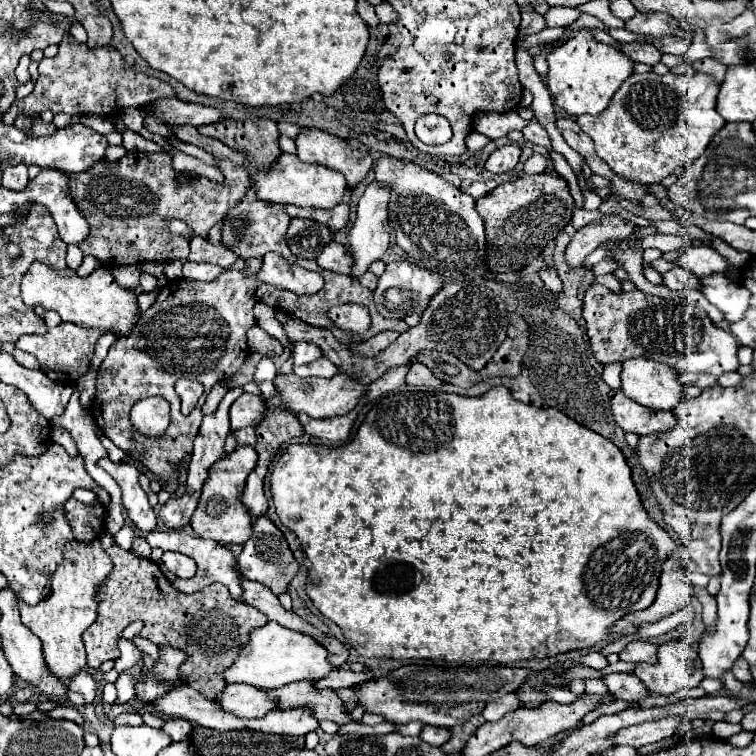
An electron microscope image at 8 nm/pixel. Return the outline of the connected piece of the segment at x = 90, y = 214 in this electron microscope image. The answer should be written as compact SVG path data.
M156 151L156 153L128 153L124 155L116 165L104 165L96 163L84 173L76 173L70 177L70 191L72 197L86 217L90 225L90 235L78 243L84 255L94 255L102 265L116 267L116 265L138 265L142 261L156 261L156 263L166 263L166 261L186 261L190 253L190 241L186 237L178 237L168 233L164 219L176 217L182 219L184 223L190 225L194 235L208 235L214 223L222 221L228 209L232 209L236 203L240 203L248 191L250 177L244 169L236 167L230 161L218 161L220 171L224 173L224 183L218 185L206 177L196 177L188 185L178 187L174 183L174 169L172 169L172 159L166 151Z

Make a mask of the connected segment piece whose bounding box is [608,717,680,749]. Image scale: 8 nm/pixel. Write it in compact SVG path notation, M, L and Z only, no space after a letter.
M664 717L658 721L648 721L648 723L620 729L618 733L612 733L612 737L608 739L612 741L612 745L630 745L640 749L642 745L672 737L676 733L678 723L680 723L680 717Z

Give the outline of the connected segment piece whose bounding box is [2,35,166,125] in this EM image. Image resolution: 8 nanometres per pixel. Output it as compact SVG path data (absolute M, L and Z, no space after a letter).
M72 35L64 37L60 43L60 51L56 57L44 57L38 67L38 83L34 91L24 97L16 99L10 109L2 115L4 125L12 125L16 115L20 113L42 113L46 109L58 113L70 113L70 115L102 115L102 117L114 117L124 107L146 107L158 97L166 95L166 83L156 77L146 77L148 81L138 81L138 75L128 67L124 57L112 47L96 47L88 49L88 45L74 41Z

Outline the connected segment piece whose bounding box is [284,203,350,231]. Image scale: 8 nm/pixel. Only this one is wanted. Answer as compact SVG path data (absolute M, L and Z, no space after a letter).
M340 203L332 209L314 209L314 207L296 207L296 205L284 205L284 211L290 217L306 217L306 219L314 219L326 227L330 227L330 231L338 231L346 225L348 221L348 205Z

